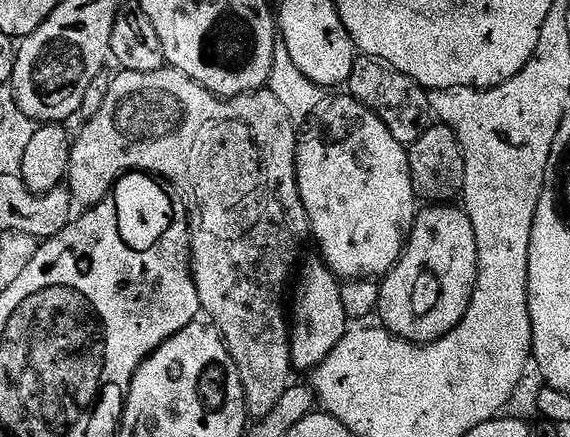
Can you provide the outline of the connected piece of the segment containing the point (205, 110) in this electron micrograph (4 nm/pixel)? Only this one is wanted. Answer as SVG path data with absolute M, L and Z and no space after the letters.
M164 67L157 71L119 71L116 74L116 77L111 81L111 86L107 89L107 94L103 97L103 102L101 100L98 102L95 114L86 118L85 124L87 126L80 131L79 138L74 138L65 178L66 188L71 190L72 198L78 204L80 201L83 207L90 207L104 201L114 190L116 181L123 174L132 171L146 171L166 179L172 186L180 185L184 189L184 191L182 190L184 194L192 193L195 196L195 201L199 204L200 211L203 212L192 212L189 217L191 227L191 268L195 274L195 286L197 287L199 304L202 312L204 314L208 313L212 317L210 320L213 322L214 328L218 329L219 334L223 336L223 341L227 344L227 350L231 352L231 358L235 360L235 365L239 368L241 383L243 384L243 399L247 402L248 418L258 419L269 415L269 411L273 411L277 399L281 399L281 395L293 381L293 377L291 377L291 373L293 374L291 331L285 305L282 305L283 288L286 287L287 280L289 280L288 285L292 280L293 270L300 260L299 248L306 241L309 241L311 231L311 220L307 217L305 207L301 203L301 195L297 187L297 175L295 174L296 122L287 114L285 107L281 107L277 95L273 95L270 88L267 87L250 95L234 95L235 97L229 98L228 101L222 101L221 98L214 97L211 94L214 92L208 86L201 85L198 81L194 81L191 77L185 76L184 73L178 73L177 70L170 67Z

